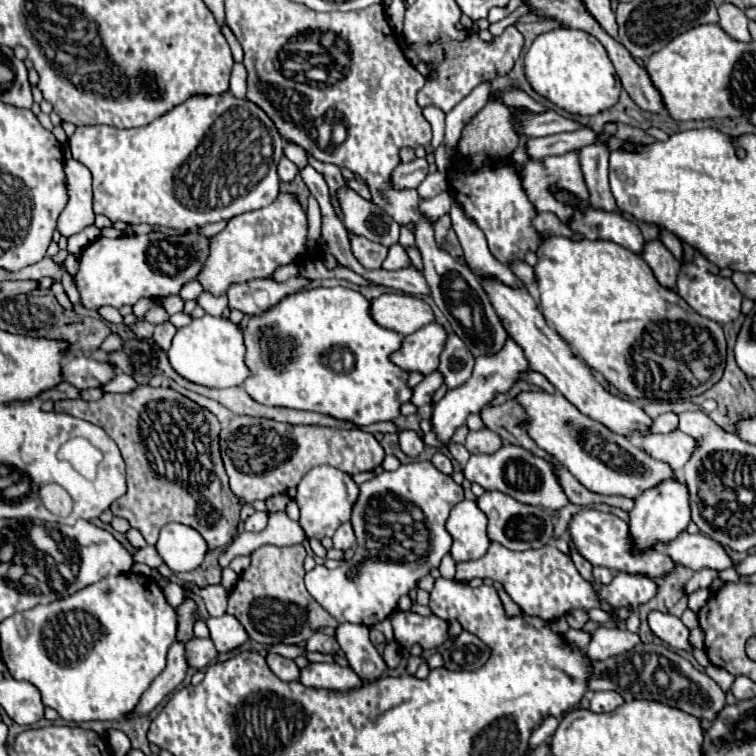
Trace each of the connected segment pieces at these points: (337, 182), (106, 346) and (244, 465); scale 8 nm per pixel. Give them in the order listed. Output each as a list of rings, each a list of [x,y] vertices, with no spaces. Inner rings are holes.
[[[306,153],[306,155],[308,155],[308,163],[310,163],[318,173],[324,175],[324,179],[326,179],[326,183],[328,183],[328,187],[330,187],[330,193],[332,193],[332,203],[334,203],[334,207],[336,207],[336,213],[342,215],[342,211],[340,211],[340,207],[338,207],[338,201],[336,201],[336,189],[340,189],[340,187],[346,185],[346,183],[344,183],[344,177],[342,177],[342,173],[340,173],[340,167],[334,167],[332,163],[318,163],[318,159],[314,159],[310,153]]]
[[[110,333],[106,339],[104,339],[104,343],[102,343],[102,351],[106,351],[106,353],[112,353],[112,351],[116,351],[116,349],[120,349],[122,347],[122,339],[120,339],[120,335],[118,333]]]
[[[234,415],[220,431],[220,453],[230,477],[232,491],[242,503],[268,499],[278,493],[288,493],[316,465],[332,465],[348,475],[372,471],[380,467],[384,449],[380,443],[360,429],[332,429],[318,425],[290,425],[272,419]]]

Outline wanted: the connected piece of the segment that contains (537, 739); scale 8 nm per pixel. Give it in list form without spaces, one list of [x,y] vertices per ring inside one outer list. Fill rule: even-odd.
[[[550,717],[550,719],[544,719],[544,723],[532,733],[532,737],[530,737],[530,747],[538,747],[540,743],[544,743],[548,737],[552,737],[552,733],[556,731],[556,727],[558,727],[558,719],[556,717]]]

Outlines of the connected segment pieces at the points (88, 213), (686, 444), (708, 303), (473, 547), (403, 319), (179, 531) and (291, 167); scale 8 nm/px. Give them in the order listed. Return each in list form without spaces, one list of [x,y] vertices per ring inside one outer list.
[[[72,157],[64,161],[64,173],[66,173],[68,203],[58,217],[58,231],[64,237],[70,237],[88,225],[94,225],[92,175],[82,163],[78,163]]]
[[[676,429],[666,435],[646,435],[646,437],[642,437],[640,447],[650,457],[668,463],[674,473],[680,473],[684,469],[686,461],[690,459],[690,455],[696,447],[696,441]]]
[[[684,265],[676,285],[678,295],[702,317],[720,325],[734,321],[740,315],[742,293],[730,279],[712,275],[696,265]]]
[[[460,501],[446,519],[446,531],[452,535],[450,555],[454,561],[480,559],[490,545],[486,535],[486,515],[474,501]]]
[[[398,293],[380,295],[372,299],[370,315],[380,327],[398,331],[400,335],[410,335],[434,321],[434,313],[424,299]]]
[[[166,523],[158,537],[156,549],[174,573],[200,567],[208,551],[202,535],[182,523]]]
[[[282,157],[280,163],[278,163],[278,175],[280,175],[280,179],[282,181],[292,181],[296,177],[296,173],[298,173],[298,167],[290,159]]]

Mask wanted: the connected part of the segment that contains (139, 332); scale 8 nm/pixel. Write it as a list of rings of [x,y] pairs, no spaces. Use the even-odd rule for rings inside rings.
[[[140,321],[136,325],[130,325],[130,329],[136,333],[138,339],[152,339],[152,333],[154,333],[154,325],[152,323],[146,323],[146,321]]]

